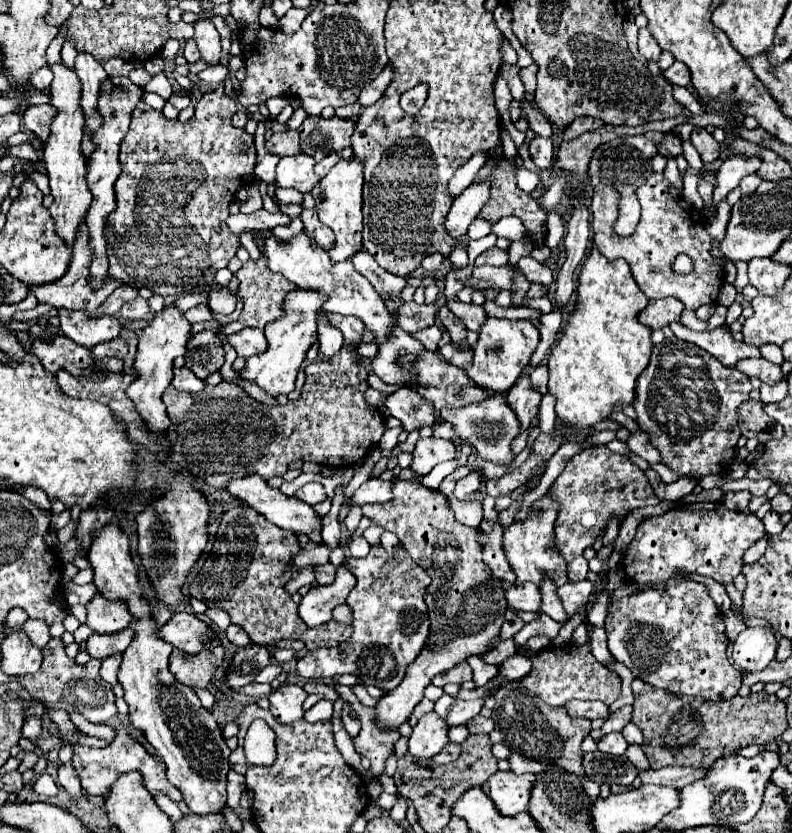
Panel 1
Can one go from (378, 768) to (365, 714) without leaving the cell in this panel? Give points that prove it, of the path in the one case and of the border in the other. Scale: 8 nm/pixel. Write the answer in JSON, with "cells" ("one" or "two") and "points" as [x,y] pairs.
{"cells":"one","points":[[379,761]]}

